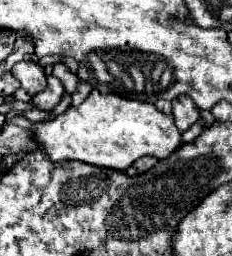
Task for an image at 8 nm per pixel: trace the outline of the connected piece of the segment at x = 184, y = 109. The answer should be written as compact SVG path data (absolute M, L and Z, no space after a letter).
M177 97L173 99L173 117L175 117L175 125L179 131L187 131L193 123L199 121L199 109L195 107L193 99L185 97Z

